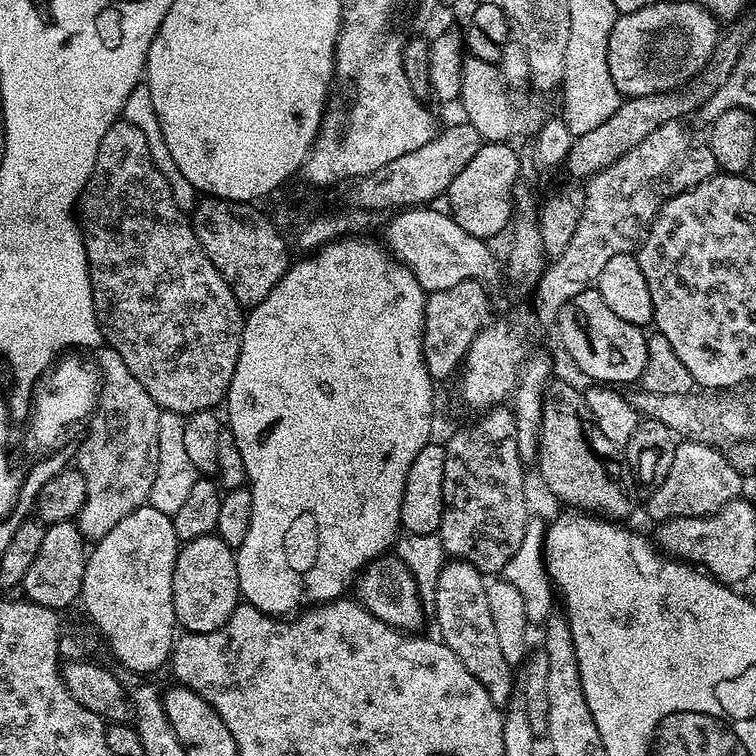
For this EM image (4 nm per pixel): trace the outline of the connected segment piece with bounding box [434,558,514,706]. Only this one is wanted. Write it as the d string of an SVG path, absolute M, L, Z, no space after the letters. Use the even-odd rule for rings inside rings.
M449 559L438 575L436 595L436 624L440 627L439 639L458 654L462 666L482 682L486 694L495 704L507 705L513 699L512 672L513 665L502 658L502 649L498 643L498 633L490 619L490 606L486 602L486 590L489 581L485 573L478 571L464 560Z

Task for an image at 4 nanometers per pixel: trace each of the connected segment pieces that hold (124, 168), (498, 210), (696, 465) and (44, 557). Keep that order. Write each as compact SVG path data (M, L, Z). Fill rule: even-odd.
M126 119L115 120L110 130L106 130L106 138L102 138L98 146L96 170L88 179L78 205L78 223L80 231L84 234L84 245L88 255L88 273L92 283L96 321L100 323L100 334L106 341L107 347L118 350L118 354L122 354L122 362L126 362L130 374L134 374L134 378L142 382L142 390L146 390L146 394L150 394L150 398L154 398L154 402L163 411L176 412L179 416L187 418L196 412L215 409L215 404L223 405L228 395L230 378L234 378L234 370L238 366L245 309L234 298L231 286L222 278L214 262L210 262L206 250L202 250L189 217L180 212L178 206L174 204L170 186L151 161L150 146L147 145L146 135Z
M481 143L478 154L466 162L462 174L450 182L446 193L447 211L474 238L488 242L491 236L496 236L507 224L514 220L514 205L517 201L514 186L520 179L520 152L512 149L511 143Z
M681 439L674 450L674 462L670 462L670 474L659 486L651 489L648 512L656 522L674 518L698 518L722 510L731 500L741 495L742 474L724 456L719 447L704 444L701 440Z
M67 520L47 525L44 529L42 546L38 549L38 558L26 570L22 585L23 595L38 606L63 610L80 599L82 574L86 559L86 541L80 532L79 523Z

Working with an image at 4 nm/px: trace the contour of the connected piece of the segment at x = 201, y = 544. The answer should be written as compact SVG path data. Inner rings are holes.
M215 534L183 541L174 562L172 593L176 622L185 633L218 630L242 600L234 549Z

